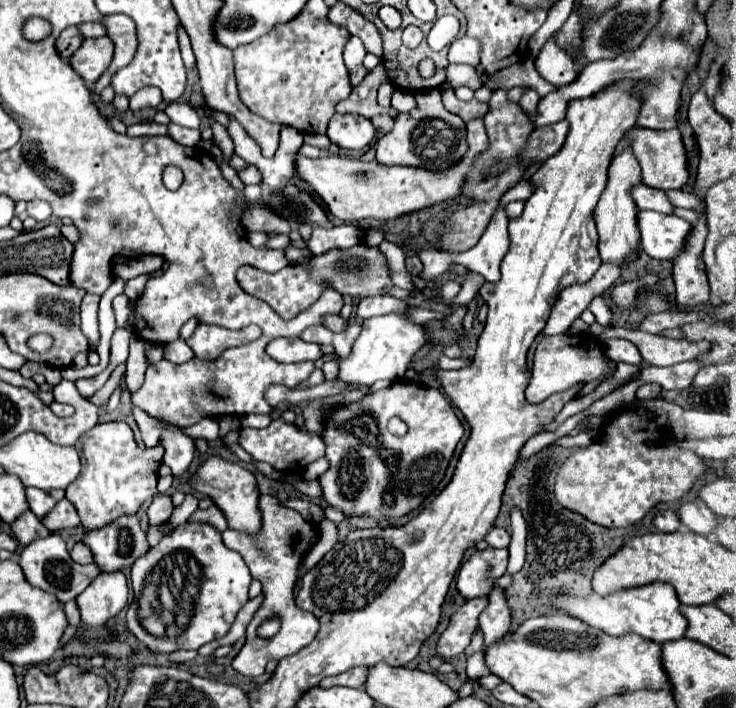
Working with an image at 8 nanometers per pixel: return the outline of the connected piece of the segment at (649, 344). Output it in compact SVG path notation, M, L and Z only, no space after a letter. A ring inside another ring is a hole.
M598 323L590 325L590 333L600 341L606 341L610 337L622 337L622 339L632 341L640 349L644 363L656 365L656 367L670 367L682 361L692 361L710 349L706 341L702 343L690 343L686 339L672 341L672 339L664 339L660 335L652 335L646 331L638 331L638 329L602 327Z

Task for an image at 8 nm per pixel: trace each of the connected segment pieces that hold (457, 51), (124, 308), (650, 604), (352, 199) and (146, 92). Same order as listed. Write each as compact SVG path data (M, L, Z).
M462 37L450 45L448 61L450 63L468 63L472 67L478 67L480 65L480 53L482 53L482 47L480 47L478 39Z
M116 295L114 297L114 313L116 313L116 325L124 327L128 323L128 315L130 315L130 307L128 307L128 297Z
M650 583L644 587L622 589L608 597L600 597L598 593L592 593L590 597L584 597L584 599L566 595L566 597L554 599L554 605L570 613L572 617L582 619L590 627L598 627L614 637L636 633L656 643L668 643L668 641L682 639L686 633L686 625L688 625L686 617L682 617L680 613L680 601L676 597L676 591L668 583Z
M476 117L468 121L468 125L470 125L468 153L464 155L460 163L440 173L432 173L432 171L416 169L416 167L388 167L376 161L364 163L360 159L350 159L350 157L318 157L318 159L296 157L296 173L320 195L328 211L342 221L356 223L362 219L396 219L404 213L424 209L446 199L460 197L460 187L466 179L466 173L470 171L472 159L488 147L484 121Z
M144 87L130 97L130 109L144 109L144 107L158 107L162 103L162 93L156 87Z

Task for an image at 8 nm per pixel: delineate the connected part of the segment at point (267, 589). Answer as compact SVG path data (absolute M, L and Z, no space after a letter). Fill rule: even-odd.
M262 495L258 499L258 509L262 515L262 527L256 535L246 535L246 533L240 533L234 529L226 529L222 533L224 545L228 549L240 553L252 573L252 579L258 579L262 583L264 601L262 601L260 609L254 613L252 621L248 623L244 647L232 661L232 667L238 673L250 675L250 677L262 675L268 661L272 661L272 659L280 661L280 659L296 653L300 647L306 647L310 643L310 639L314 639L318 633L318 619L314 615L302 611L294 603L294 589L300 579L298 569L304 563L304 555L308 555L308 551L318 543L320 531L318 531L318 527L314 527L312 523L304 520L298 512L282 507L278 503L278 499L274 499L272 495ZM270 615L280 615L282 627L280 627L278 635L274 635L270 639L260 639L256 635L256 627Z

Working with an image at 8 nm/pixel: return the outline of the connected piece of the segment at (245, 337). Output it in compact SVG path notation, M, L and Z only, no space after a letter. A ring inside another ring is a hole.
M198 323L196 331L188 337L188 347L194 351L198 359L218 359L228 347L236 347L246 341L258 339L260 333L252 333L252 325L242 329L240 333L232 333L230 329L218 325Z

